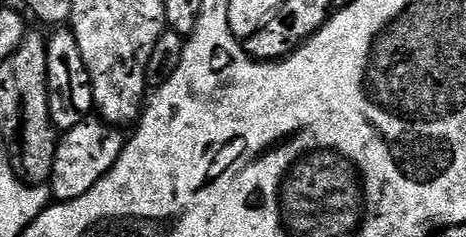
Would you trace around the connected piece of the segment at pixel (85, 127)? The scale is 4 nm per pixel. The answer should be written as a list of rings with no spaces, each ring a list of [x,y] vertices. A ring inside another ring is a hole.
[[[88,120],[77,124],[60,137],[53,160],[53,172],[49,179],[50,193],[55,202],[71,202],[77,196],[85,196],[97,180],[104,178],[123,151],[125,138],[116,127],[102,120]]]

